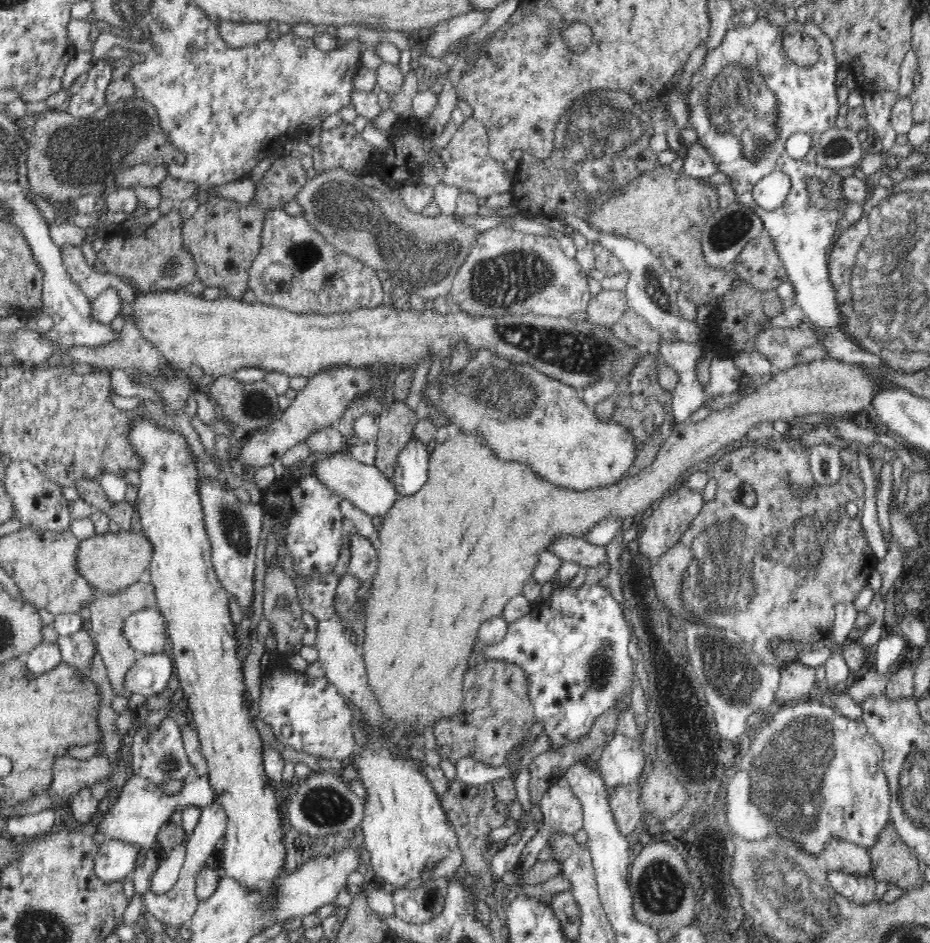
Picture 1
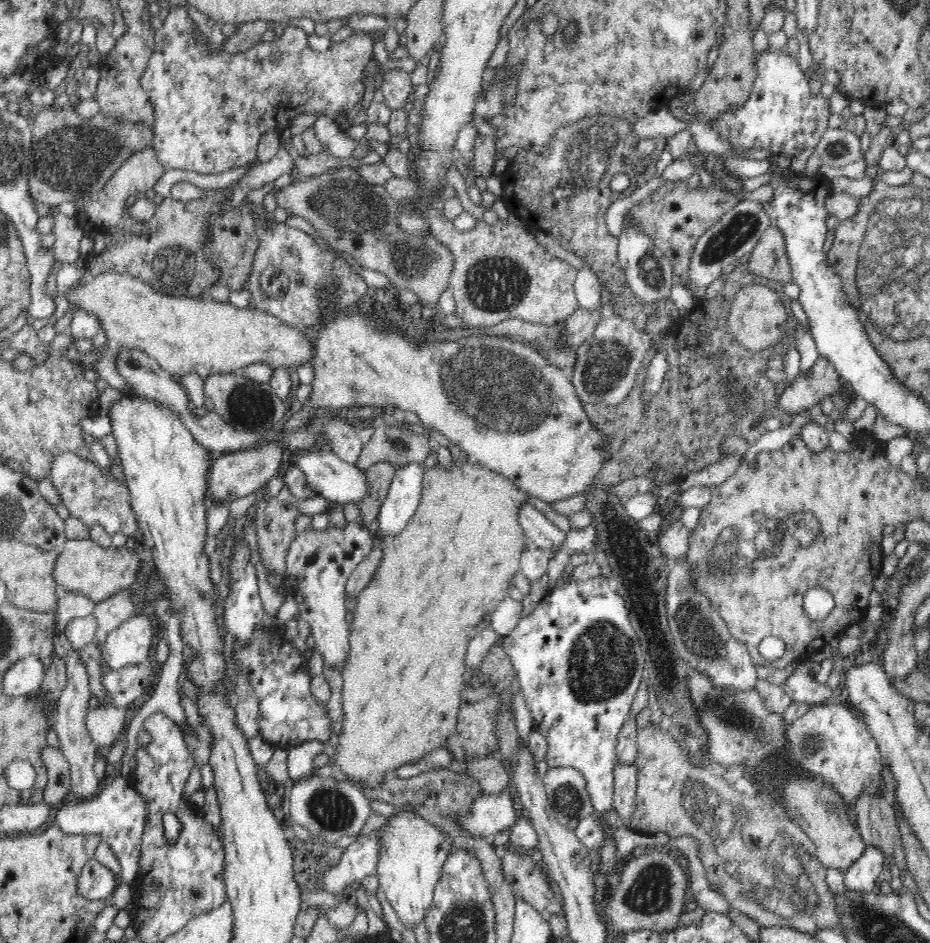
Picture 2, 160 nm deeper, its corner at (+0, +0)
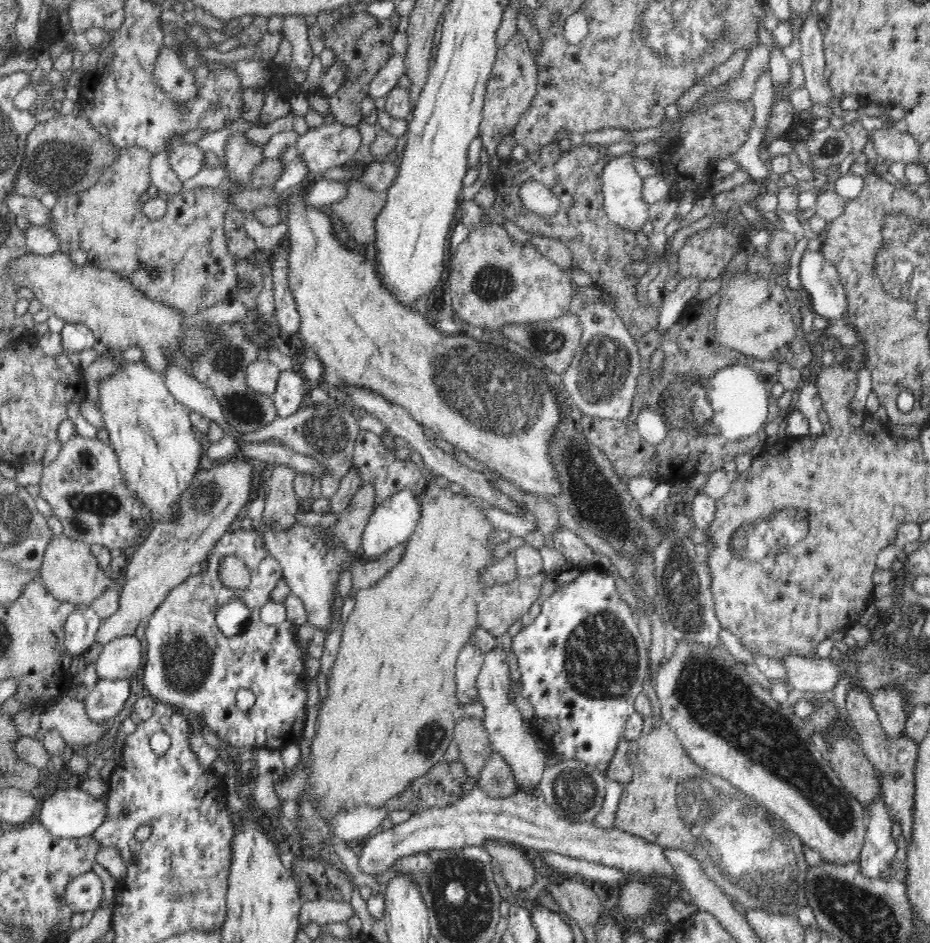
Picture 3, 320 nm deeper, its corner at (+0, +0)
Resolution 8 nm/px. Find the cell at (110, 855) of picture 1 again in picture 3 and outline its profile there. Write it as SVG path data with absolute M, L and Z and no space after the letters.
M93 870L75 876L65 890L65 902L76 914L90 912L100 906L103 901L103 883Z

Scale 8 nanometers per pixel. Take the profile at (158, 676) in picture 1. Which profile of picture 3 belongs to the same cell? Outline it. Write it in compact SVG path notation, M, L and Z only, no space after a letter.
M99 680L84 698L86 714L93 722L102 722L122 712L130 694L130 680Z

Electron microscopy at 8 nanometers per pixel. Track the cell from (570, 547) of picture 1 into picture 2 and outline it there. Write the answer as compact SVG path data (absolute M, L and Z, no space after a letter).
M524 503L519 508L519 515L517 517L520 526L523 528L523 533L532 547L548 552L554 546L560 547L564 542L566 532L554 525L536 507Z

